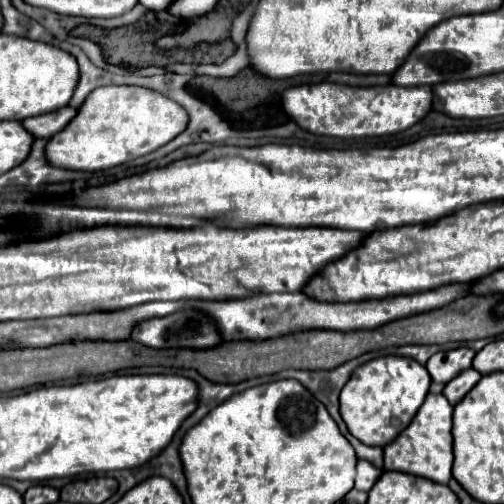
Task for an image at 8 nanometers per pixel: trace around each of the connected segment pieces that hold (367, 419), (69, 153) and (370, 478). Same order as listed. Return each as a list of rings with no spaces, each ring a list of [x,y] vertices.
[[[386,355],[376,357],[354,369],[348,385],[340,393],[340,415],[348,431],[366,445],[384,447],[392,443],[400,431],[414,419],[426,399],[432,379],[424,365],[410,357]]]
[[[126,85],[98,87],[78,107],[70,125],[48,141],[44,149],[46,161],[54,167],[72,171],[112,169],[126,161],[134,161],[136,157],[148,155],[172,141],[184,131],[186,119],[186,111],[158,91]]]
[[[360,459],[358,461],[358,467],[356,467],[356,489],[360,489],[360,491],[370,491],[372,489],[372,485],[376,483],[376,479],[382,475],[382,471],[380,469],[376,469],[370,461],[364,461],[364,459]]]

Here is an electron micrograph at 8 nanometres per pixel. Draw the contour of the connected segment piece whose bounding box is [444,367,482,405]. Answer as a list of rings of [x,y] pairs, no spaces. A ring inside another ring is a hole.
[[[466,369],[464,373],[460,373],[458,377],[454,377],[450,383],[446,383],[444,387],[444,397],[450,401],[450,405],[456,405],[478,381],[480,381],[480,373],[476,369]]]

